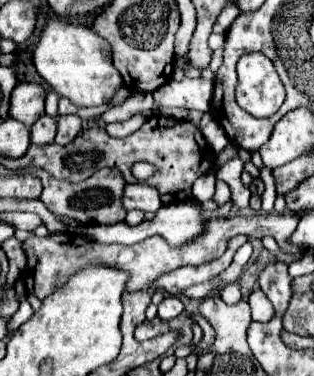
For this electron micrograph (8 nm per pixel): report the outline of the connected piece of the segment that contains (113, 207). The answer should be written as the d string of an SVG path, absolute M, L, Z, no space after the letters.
M29 167L29 173L38 174L38 178L42 180L42 196L40 200L46 204L46 208L54 214L62 214L74 220L82 220L82 222L96 222L96 224L114 224L124 220L126 210L120 206L120 198L124 192L124 178L118 170L98 170L94 176L90 176L88 180L82 180L78 184L66 184L60 180L54 180L54 176L50 176L46 170L42 168Z

